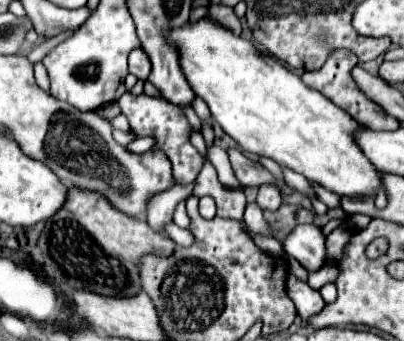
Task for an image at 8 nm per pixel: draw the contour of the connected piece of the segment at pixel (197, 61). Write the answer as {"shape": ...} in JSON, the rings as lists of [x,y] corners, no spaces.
{"shape":[[[210,18],[172,30],[168,40],[178,46],[180,64],[194,94],[208,104],[212,118],[242,150],[272,158],[338,196],[374,194],[378,208],[388,204],[382,172],[356,144],[356,130],[364,126],[324,94],[304,86],[300,76],[276,58],[262,54],[252,42],[234,36]]]}

